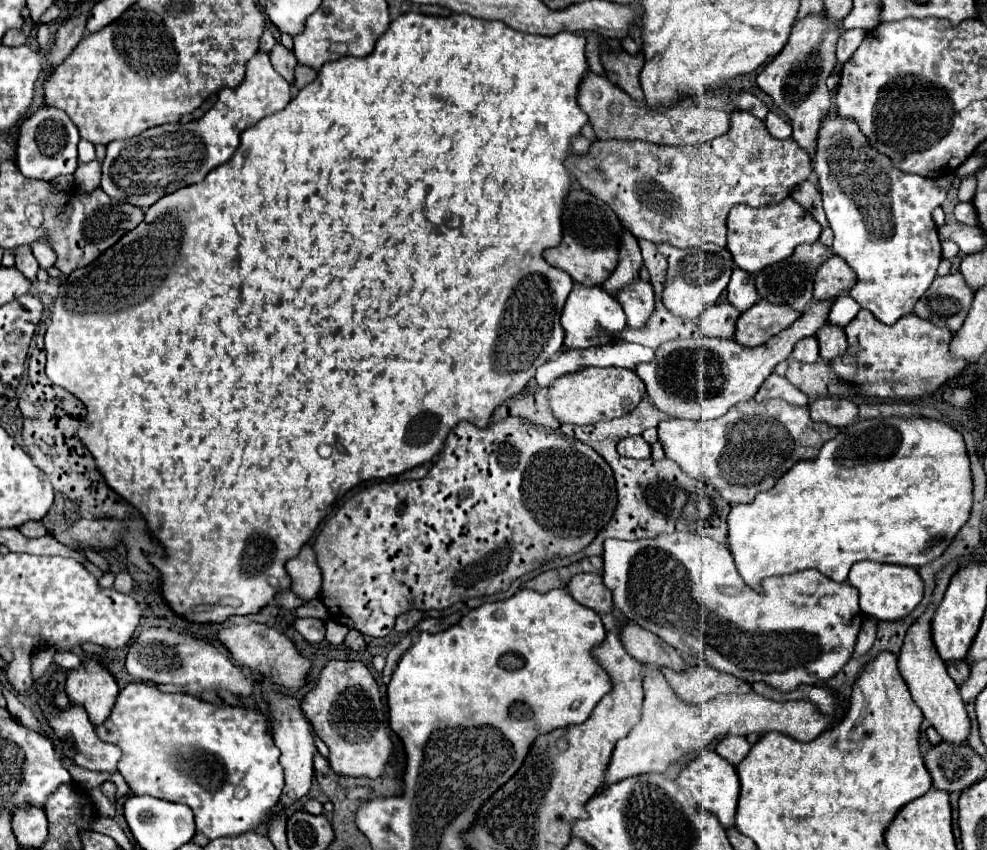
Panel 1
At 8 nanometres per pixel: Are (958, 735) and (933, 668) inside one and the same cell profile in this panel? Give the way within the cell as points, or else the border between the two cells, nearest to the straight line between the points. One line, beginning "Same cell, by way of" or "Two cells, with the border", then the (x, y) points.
Same cell, by way of (951, 719)

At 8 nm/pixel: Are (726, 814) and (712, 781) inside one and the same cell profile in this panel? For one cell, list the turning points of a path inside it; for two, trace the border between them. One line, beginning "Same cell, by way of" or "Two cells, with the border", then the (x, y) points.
Same cell, by way of (723, 797)

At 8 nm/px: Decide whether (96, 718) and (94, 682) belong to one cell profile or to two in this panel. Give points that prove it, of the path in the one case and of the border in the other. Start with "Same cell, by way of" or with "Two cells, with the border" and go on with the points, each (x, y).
Same cell, by way of (89, 700)

